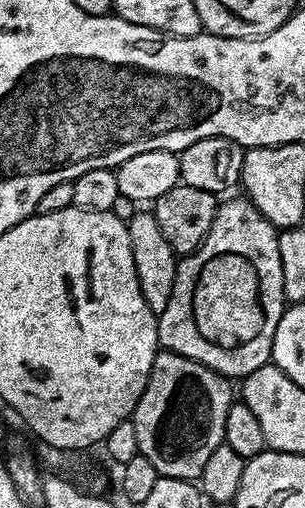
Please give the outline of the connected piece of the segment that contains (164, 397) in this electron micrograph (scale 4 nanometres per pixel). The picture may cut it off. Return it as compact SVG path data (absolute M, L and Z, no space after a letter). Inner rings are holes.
M160 349L153 360L153 368L149 372L149 380L145 384L145 392L141 392L141 400L135 406L133 421L137 428L137 444L139 452L149 459L153 468L157 468L157 472L165 478L185 478L188 480L198 479L199 473L205 468L205 464L209 460L209 456L213 456L213 448L224 445L223 437L225 436L225 416L229 416L229 408L233 401L231 395L232 383L224 378L222 374L218 374L216 370L210 370L205 364L201 364L197 360L189 360L180 354L174 354L172 350Z

